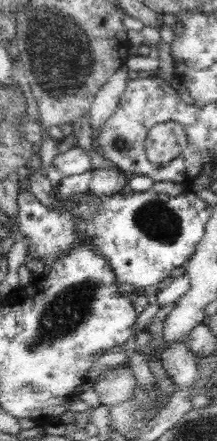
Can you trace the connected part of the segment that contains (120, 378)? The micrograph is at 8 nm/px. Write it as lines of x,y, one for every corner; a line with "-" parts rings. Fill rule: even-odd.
118,366
102,373
93,382
95,394
99,395
101,405
124,403
134,395
136,378
133,371
126,366

